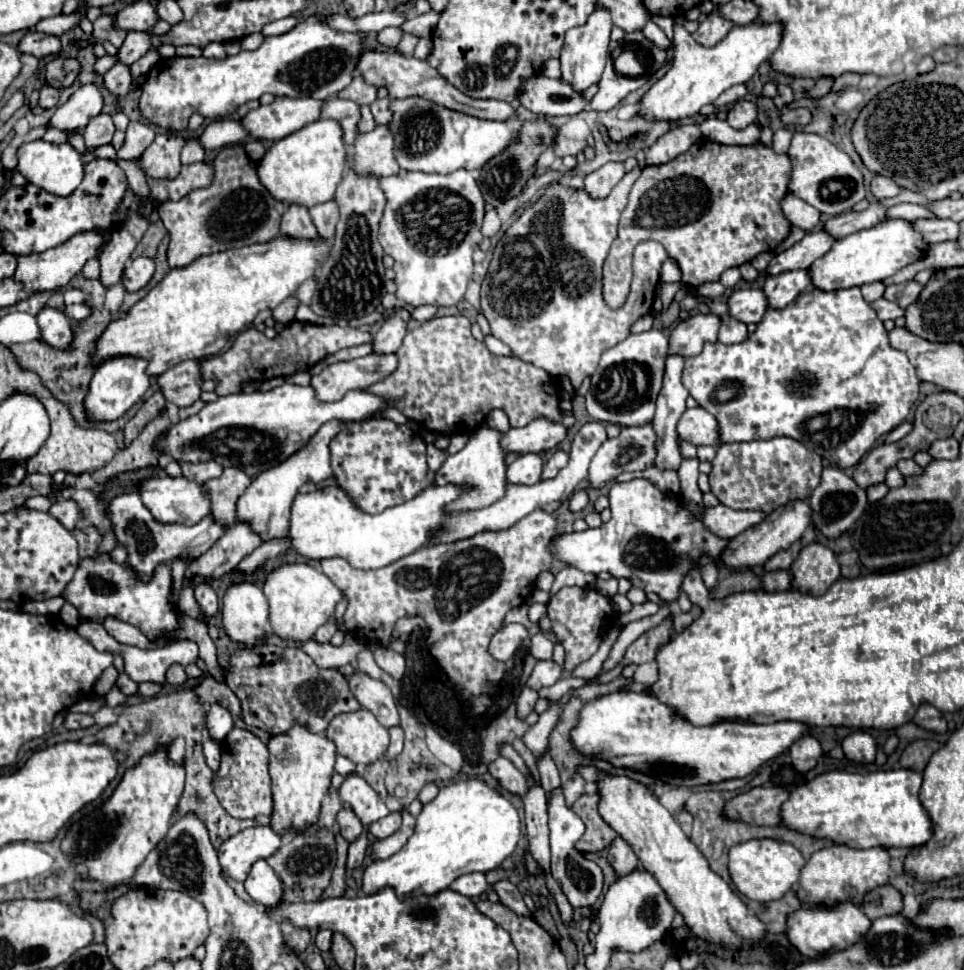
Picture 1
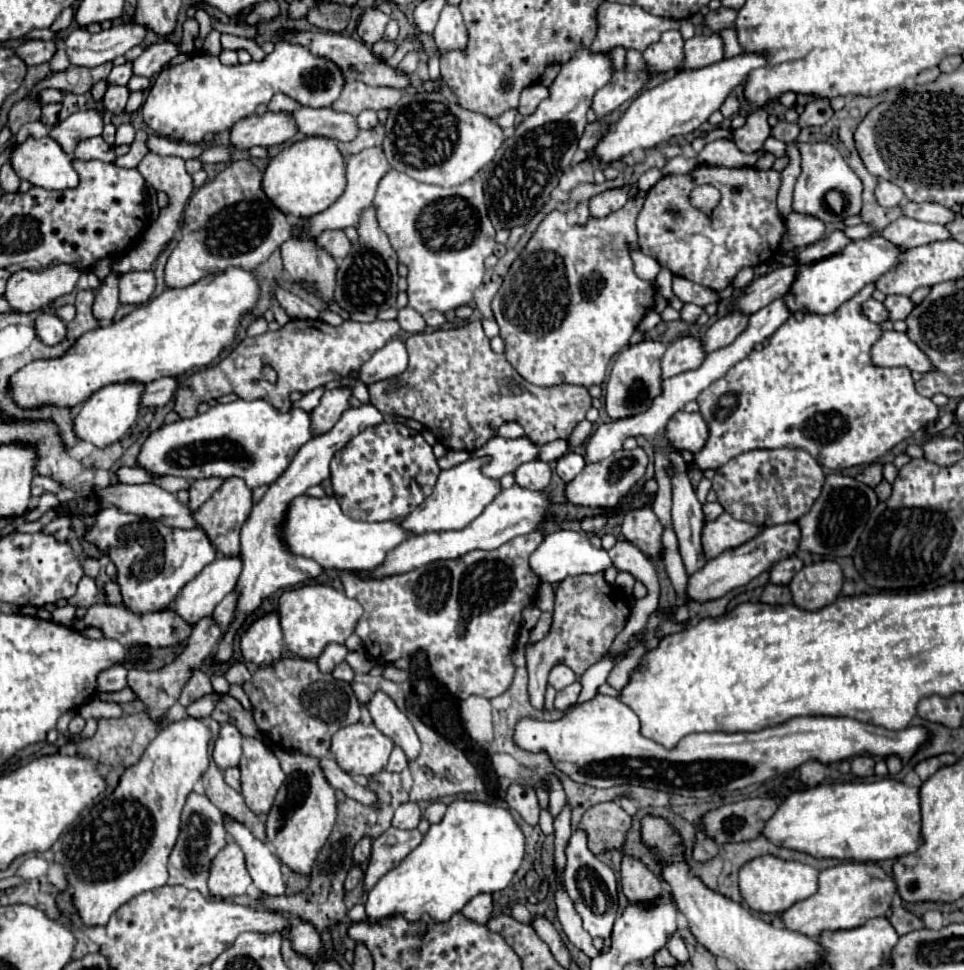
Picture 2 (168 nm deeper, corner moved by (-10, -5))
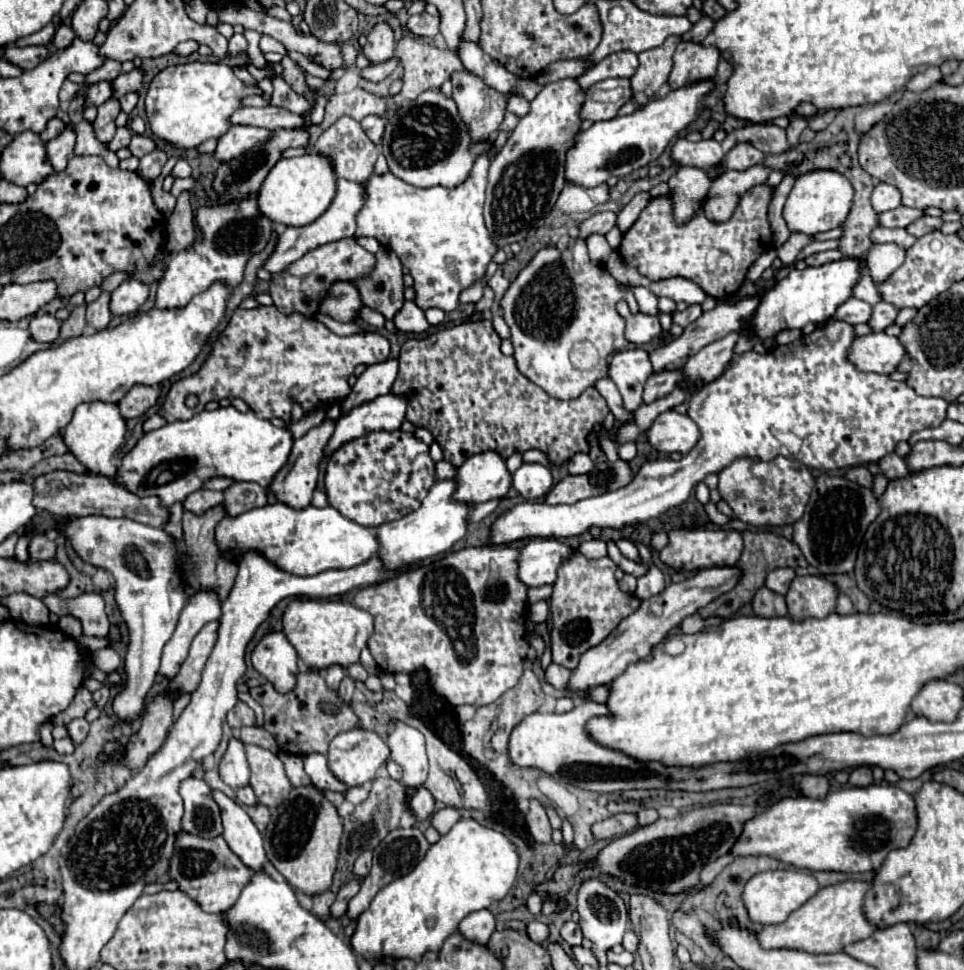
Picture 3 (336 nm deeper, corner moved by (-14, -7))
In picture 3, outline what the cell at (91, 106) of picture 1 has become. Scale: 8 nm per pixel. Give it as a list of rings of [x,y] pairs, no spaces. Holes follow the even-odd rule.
[[[66,127],[58,137],[46,143],[50,153],[50,163],[56,171],[64,171],[68,161],[74,157],[74,145],[76,145],[76,131],[72,127]]]

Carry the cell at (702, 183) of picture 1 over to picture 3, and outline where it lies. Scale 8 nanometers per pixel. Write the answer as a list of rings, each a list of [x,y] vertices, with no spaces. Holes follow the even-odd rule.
[[[762,183],[748,189],[732,217],[726,223],[710,221],[700,207],[688,223],[674,223],[674,201],[668,195],[650,199],[638,221],[624,233],[620,253],[628,265],[634,265],[650,281],[684,277],[700,285],[714,299],[728,299],[746,279],[748,267],[766,251],[774,249],[768,207],[774,187]]]

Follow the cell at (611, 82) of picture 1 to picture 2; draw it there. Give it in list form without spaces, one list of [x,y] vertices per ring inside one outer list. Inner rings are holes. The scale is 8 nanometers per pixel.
[[[628,51],[628,65],[624,71],[612,75],[606,87],[598,89],[592,99],[592,109],[598,117],[610,115],[622,103],[630,101],[648,81],[646,63],[638,51]]]

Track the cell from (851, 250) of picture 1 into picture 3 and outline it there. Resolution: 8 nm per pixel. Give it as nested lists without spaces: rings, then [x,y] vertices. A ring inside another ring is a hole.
[[[838,259],[838,261],[832,261],[832,263],[826,263],[826,265],[820,265],[820,267],[806,267],[806,269],[792,269],[784,279],[780,279],[770,291],[766,291],[766,297],[762,297],[762,305],[758,307],[758,317],[754,317],[754,321],[750,321],[750,325],[746,327],[752,327],[754,333],[760,337],[760,339],[766,339],[766,337],[774,337],[778,331],[782,329],[802,329],[806,323],[816,323],[816,325],[822,325],[822,321],[830,319],[836,309],[852,295],[852,289],[854,285],[862,279],[862,269],[864,269],[866,261],[864,259]]]

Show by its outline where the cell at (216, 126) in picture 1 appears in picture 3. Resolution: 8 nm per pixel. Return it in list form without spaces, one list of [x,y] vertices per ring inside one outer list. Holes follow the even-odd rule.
[[[134,135],[132,141],[130,141],[130,145],[128,145],[128,149],[132,151],[134,157],[140,159],[140,157],[144,157],[144,155],[156,151],[158,145],[156,145],[154,139],[150,139],[150,137],[146,137],[146,135]]]

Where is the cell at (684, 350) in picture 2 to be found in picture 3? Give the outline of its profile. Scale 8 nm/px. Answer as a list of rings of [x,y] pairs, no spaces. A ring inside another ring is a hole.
[[[670,369],[670,371],[662,371],[662,373],[652,373],[650,381],[646,383],[644,403],[650,403],[650,401],[656,401],[658,397],[664,397],[682,379],[684,379],[684,371],[682,369]]]

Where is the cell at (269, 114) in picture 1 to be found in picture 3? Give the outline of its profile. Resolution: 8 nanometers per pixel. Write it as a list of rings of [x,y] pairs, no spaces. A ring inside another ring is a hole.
[[[232,125],[220,139],[214,151],[218,161],[230,161],[252,149],[256,143],[268,141],[274,137],[274,131],[264,127],[246,127],[246,125]]]

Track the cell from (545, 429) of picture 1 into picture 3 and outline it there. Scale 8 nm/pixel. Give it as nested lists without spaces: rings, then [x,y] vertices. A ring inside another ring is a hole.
[[[484,451],[478,455],[472,455],[470,459],[464,461],[464,465],[458,469],[456,475],[458,481],[458,497],[462,501],[474,501],[474,503],[484,503],[494,497],[504,497],[512,485],[512,473],[506,467],[506,459],[496,453],[496,451]]]

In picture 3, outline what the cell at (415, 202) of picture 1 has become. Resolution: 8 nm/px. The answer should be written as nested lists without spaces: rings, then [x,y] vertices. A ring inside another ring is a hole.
[[[482,155],[474,163],[474,169],[470,177],[458,187],[458,189],[446,189],[440,185],[434,187],[416,187],[410,185],[402,179],[398,179],[394,173],[384,173],[384,175],[370,175],[366,181],[366,205],[358,213],[358,229],[356,237],[374,237],[380,243],[388,245],[394,249],[398,259],[402,261],[404,267],[408,267],[412,279],[414,279],[414,291],[416,299],[414,303],[426,311],[432,307],[438,307],[442,311],[454,311],[460,305],[460,293],[470,287],[472,283],[480,281],[486,275],[486,267],[494,253],[498,251],[498,245],[492,241],[484,217],[482,217],[482,207],[484,207],[484,189],[488,185],[488,157]]]

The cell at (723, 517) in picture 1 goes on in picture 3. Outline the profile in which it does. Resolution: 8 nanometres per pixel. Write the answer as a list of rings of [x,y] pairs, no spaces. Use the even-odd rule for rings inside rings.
[[[692,529],[670,531],[668,545],[660,551],[660,559],[676,571],[696,571],[714,565],[734,565],[744,549],[742,533],[736,529]]]

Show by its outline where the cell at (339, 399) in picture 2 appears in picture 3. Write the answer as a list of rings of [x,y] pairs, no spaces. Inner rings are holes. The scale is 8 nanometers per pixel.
[[[324,419],[318,427],[312,427],[304,437],[294,441],[286,469],[282,469],[282,473],[278,473],[278,477],[274,477],[274,481],[270,485],[270,489],[276,493],[278,501],[286,501],[286,505],[294,505],[296,509],[310,505],[312,491],[316,489],[316,479],[318,479],[318,463],[322,459],[322,453],[324,453],[328,439],[334,433],[334,425],[336,425],[334,419]]]

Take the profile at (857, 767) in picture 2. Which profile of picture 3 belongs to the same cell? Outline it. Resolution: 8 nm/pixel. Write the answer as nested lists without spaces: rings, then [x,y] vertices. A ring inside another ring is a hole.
[[[856,767],[852,773],[850,773],[850,785],[856,785],[856,787],[866,787],[866,785],[872,785],[872,769],[870,767]]]

